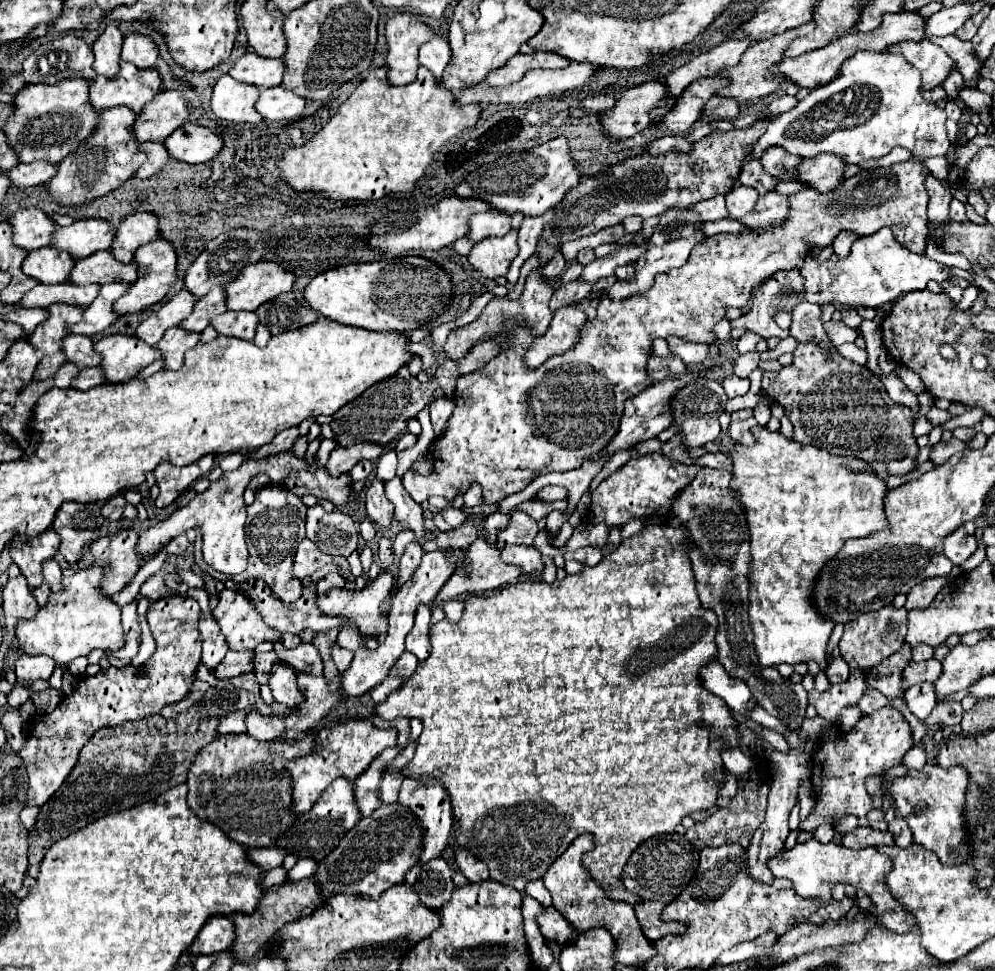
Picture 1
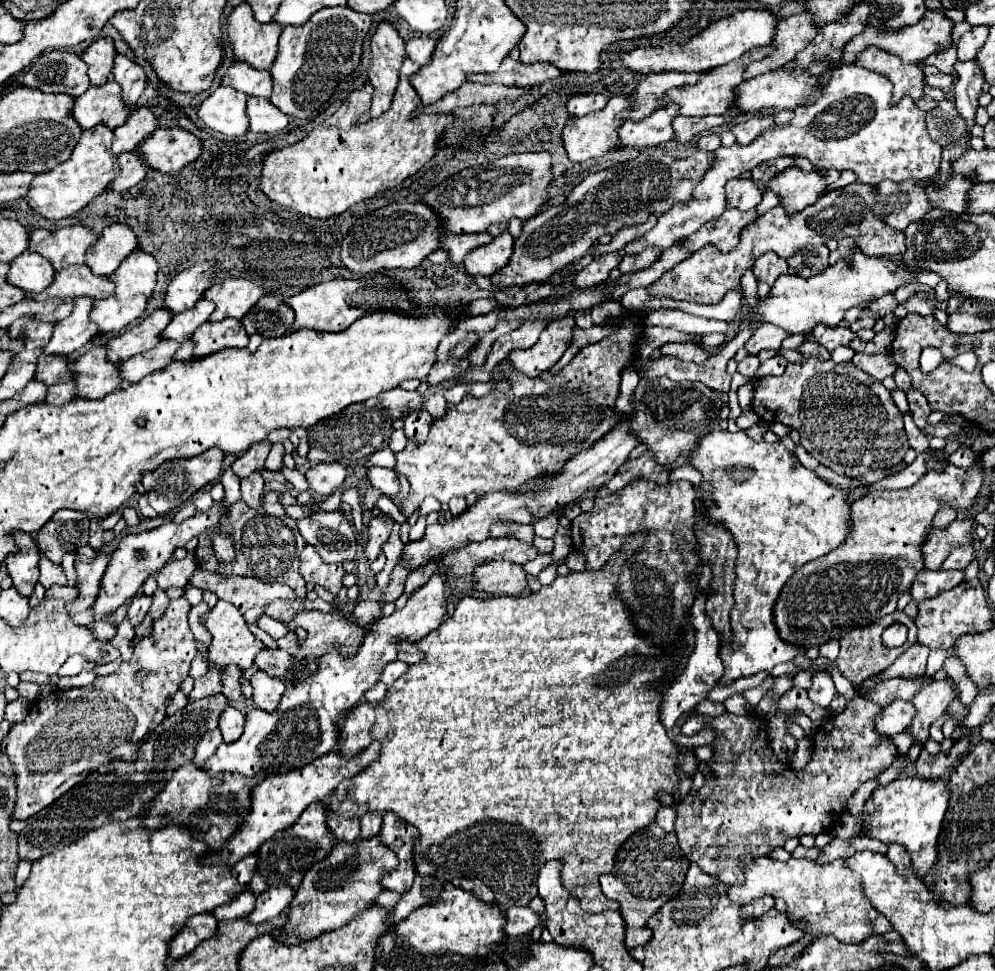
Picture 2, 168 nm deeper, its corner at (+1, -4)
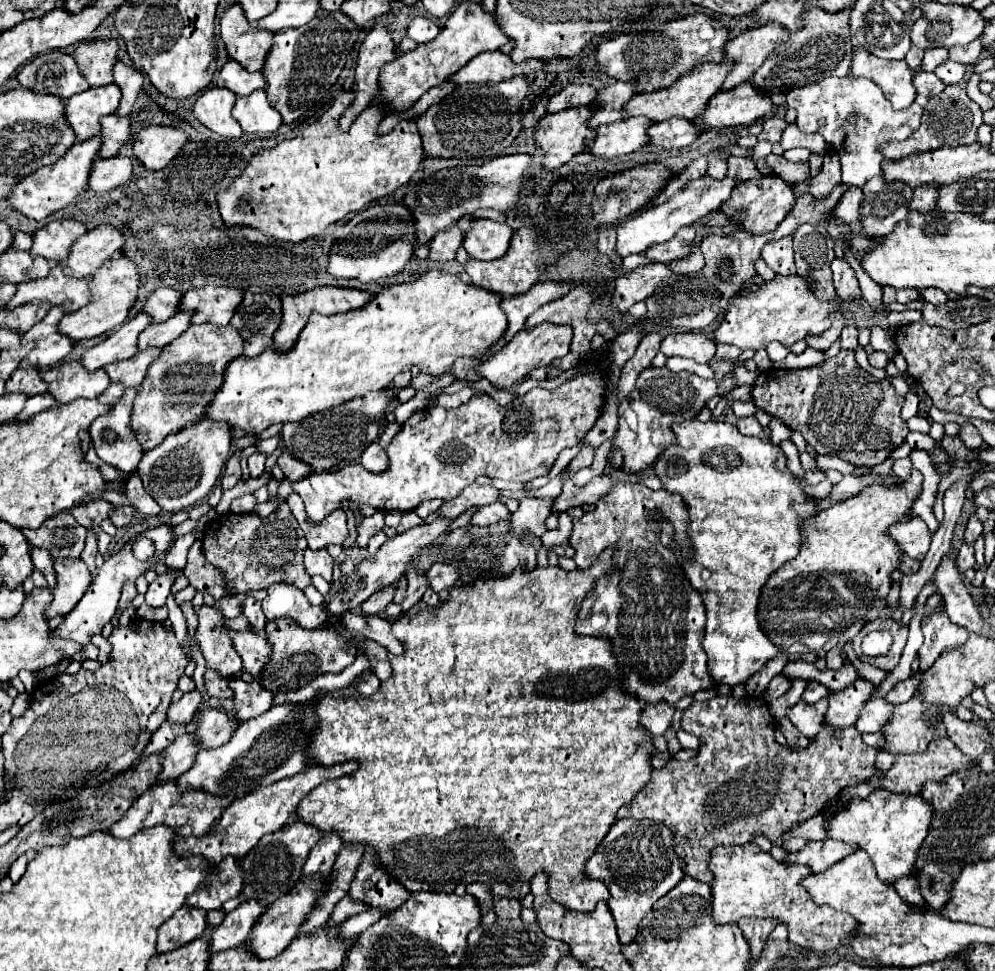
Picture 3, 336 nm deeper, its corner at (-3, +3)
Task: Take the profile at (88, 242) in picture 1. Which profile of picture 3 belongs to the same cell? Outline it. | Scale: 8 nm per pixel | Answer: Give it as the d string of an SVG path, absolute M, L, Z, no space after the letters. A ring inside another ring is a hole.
M75 219L67 221L51 221L43 229L39 229L33 235L33 255L43 255L49 261L65 261L69 257L69 247L87 233L87 227L83 223L77 223Z

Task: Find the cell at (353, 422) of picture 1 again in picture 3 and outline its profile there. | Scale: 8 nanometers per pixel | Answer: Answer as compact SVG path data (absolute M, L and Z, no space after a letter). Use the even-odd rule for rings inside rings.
M389 387L383 391L367 393L363 397L355 397L339 407L309 415L303 421L297 423L285 423L283 425L283 441L287 445L287 451L309 463L315 471L327 471L341 461L355 461L361 457L365 447L373 443L379 437L379 431L387 425L385 413L391 407L391 403L397 401L397 387Z

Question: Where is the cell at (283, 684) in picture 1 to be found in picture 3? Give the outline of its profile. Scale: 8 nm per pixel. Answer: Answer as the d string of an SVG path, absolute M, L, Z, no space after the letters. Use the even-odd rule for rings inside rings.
M229 679L229 687L235 693L235 711L239 719L253 719L257 715L263 715L273 705L273 693L265 691L259 681L245 683L243 679Z

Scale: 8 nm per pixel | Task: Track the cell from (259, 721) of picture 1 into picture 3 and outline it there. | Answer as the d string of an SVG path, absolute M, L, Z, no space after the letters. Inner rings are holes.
M203 709L199 715L197 737L203 747L219 747L237 731L239 719L225 709Z

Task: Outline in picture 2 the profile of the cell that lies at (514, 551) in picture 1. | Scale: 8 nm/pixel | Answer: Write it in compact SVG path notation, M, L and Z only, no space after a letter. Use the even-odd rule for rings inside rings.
M487 560L473 570L479 592L517 596L527 588L527 572L523 566L507 560Z

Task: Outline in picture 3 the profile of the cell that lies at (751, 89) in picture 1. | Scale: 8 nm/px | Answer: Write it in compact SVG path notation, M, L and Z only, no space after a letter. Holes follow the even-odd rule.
M729 61L701 63L693 71L683 75L671 87L665 87L665 89L659 89L659 91L653 91L653 93L635 95L629 103L625 103L625 111L629 113L629 117L643 115L643 117L651 119L651 123L659 123L659 121L671 119L671 117L695 119L697 115L701 115L701 111L705 111L705 103L709 101L709 97L715 95L717 91L721 91L721 85L723 85L723 81L725 81L725 77L731 69L733 69L733 63L729 63Z

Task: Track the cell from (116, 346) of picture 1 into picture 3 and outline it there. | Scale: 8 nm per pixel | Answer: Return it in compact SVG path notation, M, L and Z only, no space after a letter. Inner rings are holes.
M81 361L49 367L41 377L49 383L47 391L57 399L57 403L71 403L79 397L97 399L109 387L109 375L105 375L103 369L85 371Z

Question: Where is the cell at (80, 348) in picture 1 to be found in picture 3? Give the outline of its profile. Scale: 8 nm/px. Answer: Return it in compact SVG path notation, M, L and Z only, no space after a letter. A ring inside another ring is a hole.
M33 365L29 367L21 367L17 369L9 381L7 381L7 393L15 393L15 391L23 391L25 395L37 395L37 393L45 393L47 387L41 381L41 371Z

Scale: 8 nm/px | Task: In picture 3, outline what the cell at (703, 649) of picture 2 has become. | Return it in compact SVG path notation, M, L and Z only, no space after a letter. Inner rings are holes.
M667 703L645 705L643 717L641 717L641 725L645 729L649 729L653 735L663 735L667 731L667 727L671 725L673 713L675 713L673 705L667 705Z

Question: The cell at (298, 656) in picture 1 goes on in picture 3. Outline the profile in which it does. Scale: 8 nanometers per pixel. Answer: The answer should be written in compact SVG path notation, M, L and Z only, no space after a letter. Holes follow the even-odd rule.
M245 631L245 633L231 633L233 645L237 653L243 659L243 669L249 671L255 679L261 679L261 671L265 663L269 663L269 655L273 653L269 647L269 641L255 631Z

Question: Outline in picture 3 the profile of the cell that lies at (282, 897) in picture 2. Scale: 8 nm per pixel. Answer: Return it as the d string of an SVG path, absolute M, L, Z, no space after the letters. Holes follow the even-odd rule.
M249 899L241 903L237 909L225 915L225 921L217 927L213 939L211 939L211 953L223 951L223 949L233 949L241 945L247 937L249 931L253 929L253 923L257 923L257 917L261 917L265 911L265 905L259 899Z

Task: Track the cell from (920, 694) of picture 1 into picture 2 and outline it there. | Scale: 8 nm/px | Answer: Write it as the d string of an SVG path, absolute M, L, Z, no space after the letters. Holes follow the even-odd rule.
M897 700L897 702L891 702L889 706L885 706L879 716L875 716L873 726L875 726L877 734L893 736L897 732L903 732L911 720L913 720L913 704L905 702L905 700Z

